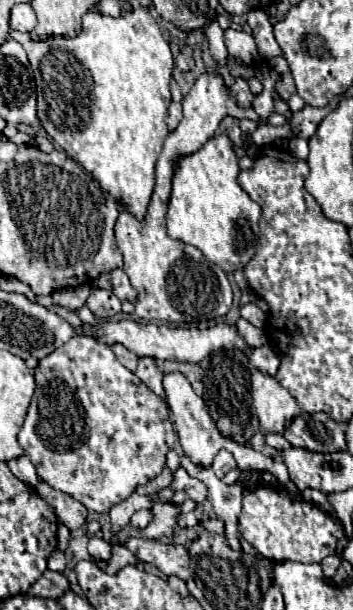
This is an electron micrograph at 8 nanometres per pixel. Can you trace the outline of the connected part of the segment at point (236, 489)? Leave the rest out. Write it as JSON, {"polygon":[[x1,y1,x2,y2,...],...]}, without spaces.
{"polygon":[[181,457,181,467,191,475,197,477,199,481,203,481,207,485,207,499,211,501,211,507,215,511,215,515,223,521,225,525,225,543,235,549,241,551,241,543,239,543,239,531,237,531,237,517,241,513,241,495,243,495,243,485,239,481,235,481,233,485,225,485,221,479,215,477,215,473,211,469,205,467,195,467,187,457]]}

